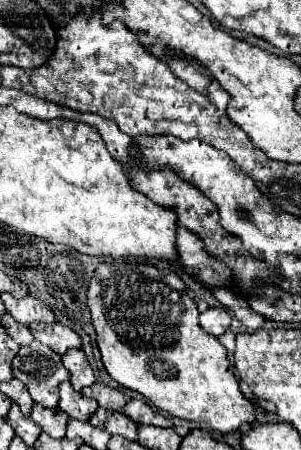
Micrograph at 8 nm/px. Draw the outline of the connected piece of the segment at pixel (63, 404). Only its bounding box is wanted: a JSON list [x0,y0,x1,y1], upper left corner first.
[59,382,99,420]

